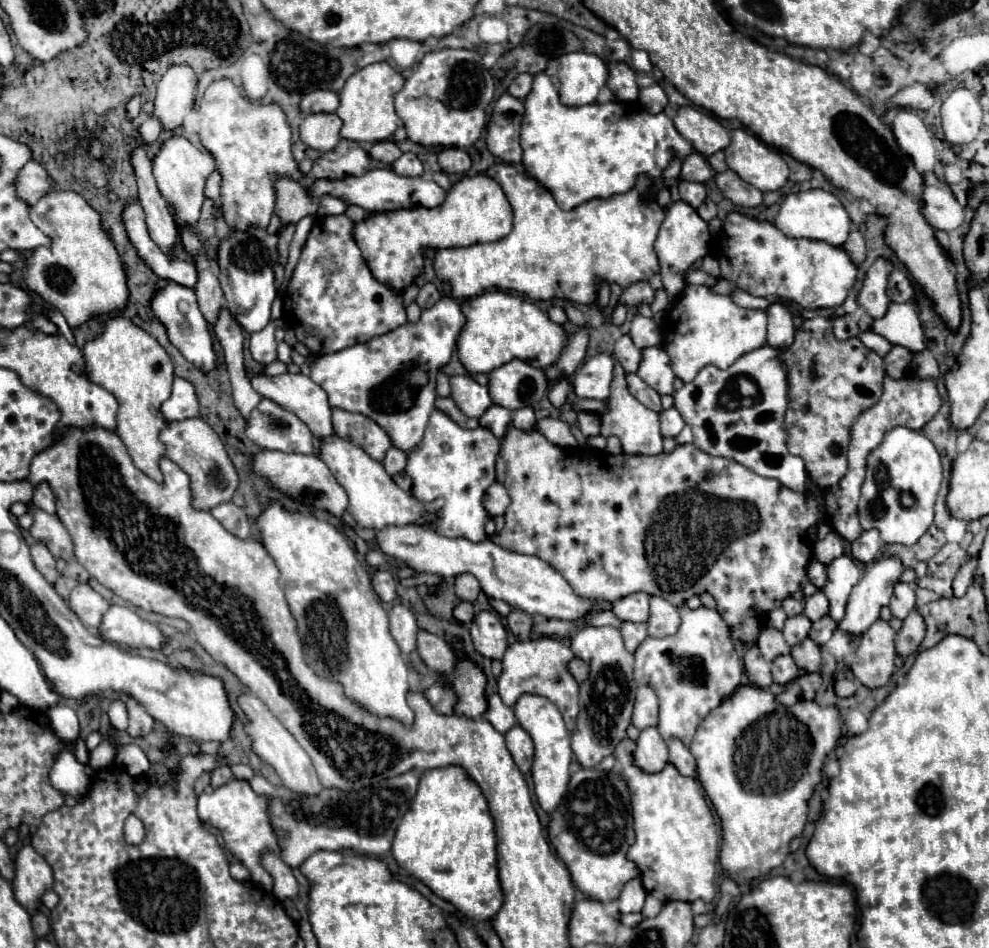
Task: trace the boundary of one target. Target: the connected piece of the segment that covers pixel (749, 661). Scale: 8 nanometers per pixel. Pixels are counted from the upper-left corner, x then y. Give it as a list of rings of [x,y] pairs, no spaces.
[[[755,645],[747,649],[743,661],[745,661],[747,677],[749,677],[749,681],[753,685],[767,689],[773,683],[773,679],[771,679],[771,663],[767,659],[763,659],[763,655],[759,653],[759,649]]]

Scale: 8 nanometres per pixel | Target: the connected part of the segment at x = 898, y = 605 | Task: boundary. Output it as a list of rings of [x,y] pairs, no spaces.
[[[897,583],[893,589],[889,609],[891,609],[893,617],[905,619],[915,609],[915,591],[907,583]]]

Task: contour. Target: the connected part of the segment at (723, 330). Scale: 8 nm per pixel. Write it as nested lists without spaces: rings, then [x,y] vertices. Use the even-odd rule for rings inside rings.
[[[685,285],[683,297],[665,313],[661,327],[673,373],[683,383],[693,381],[707,365],[727,369],[741,355],[763,347],[767,341],[765,311],[737,307],[729,295],[715,295],[703,285]]]

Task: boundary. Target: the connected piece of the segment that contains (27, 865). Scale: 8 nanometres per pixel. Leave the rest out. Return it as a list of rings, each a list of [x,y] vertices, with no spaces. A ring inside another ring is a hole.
[[[25,845],[15,859],[15,879],[11,885],[15,899],[29,915],[35,915],[43,893],[53,887],[51,865],[31,845]]]

